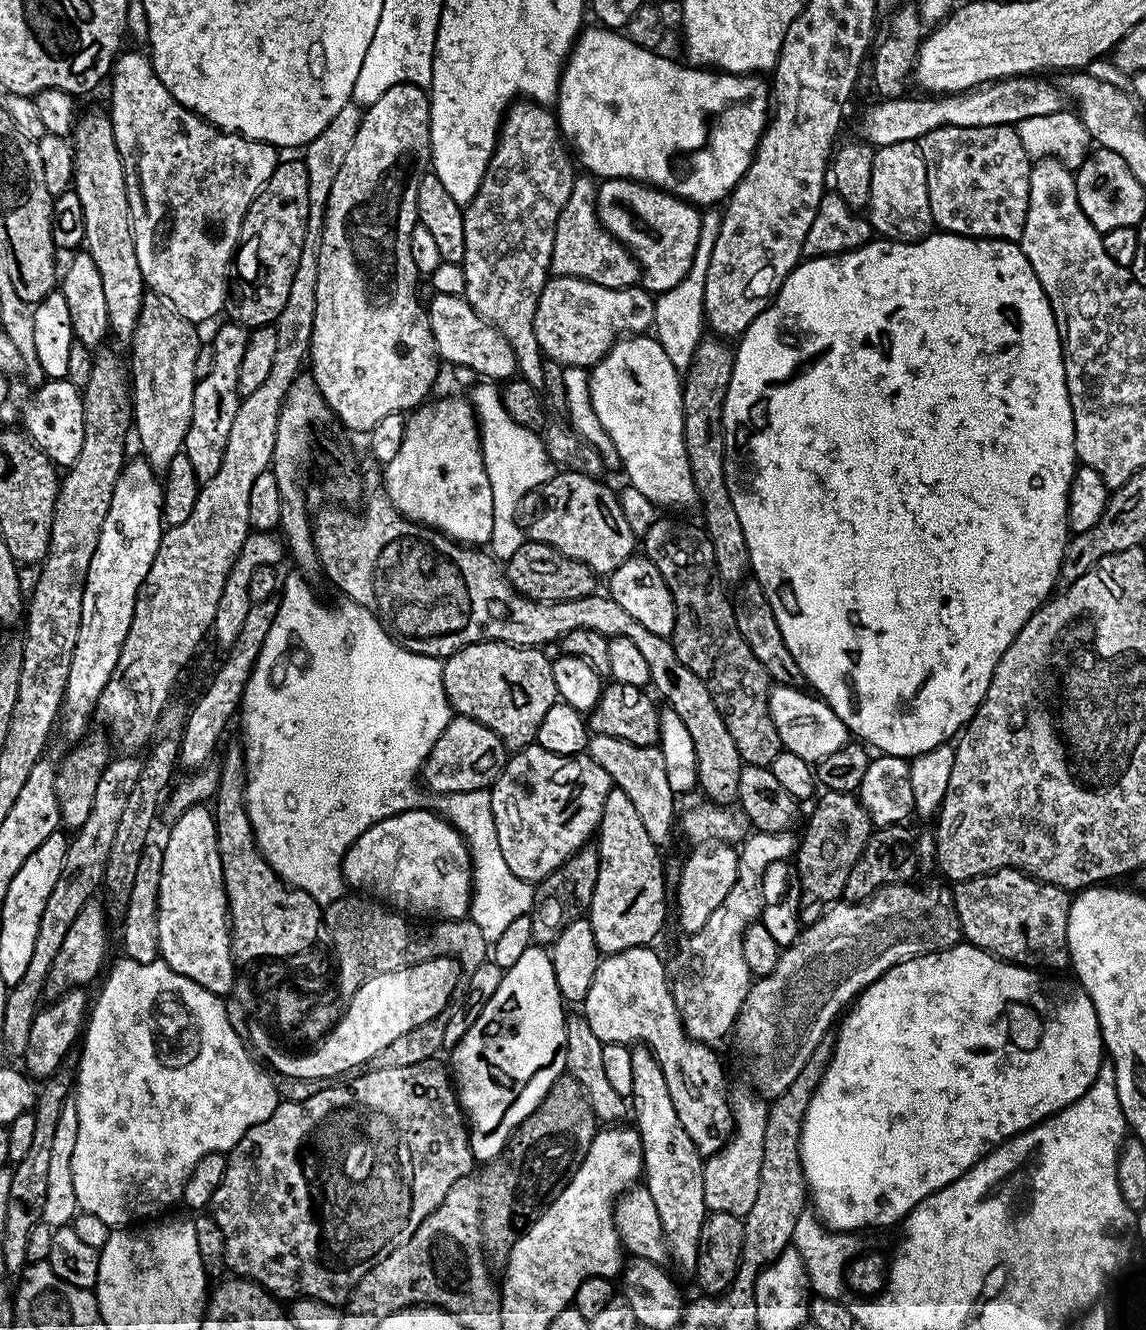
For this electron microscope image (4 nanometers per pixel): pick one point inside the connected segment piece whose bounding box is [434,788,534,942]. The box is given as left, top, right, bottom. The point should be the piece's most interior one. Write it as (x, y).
(499, 897)

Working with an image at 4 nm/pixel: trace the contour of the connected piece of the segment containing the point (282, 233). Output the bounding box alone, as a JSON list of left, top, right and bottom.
[226,159,309,330]

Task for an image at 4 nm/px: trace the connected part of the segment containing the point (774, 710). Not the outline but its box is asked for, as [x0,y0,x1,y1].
[768,685,850,762]

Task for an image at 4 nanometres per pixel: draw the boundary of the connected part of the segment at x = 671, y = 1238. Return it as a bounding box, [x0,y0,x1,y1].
[630,1046,708,1274]

